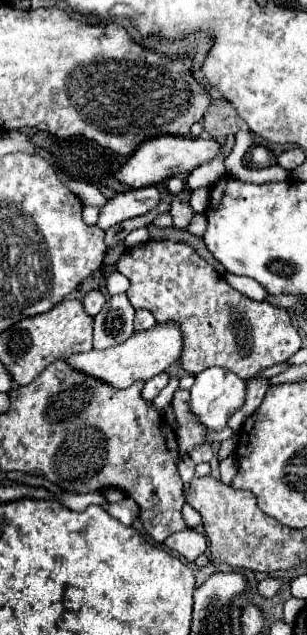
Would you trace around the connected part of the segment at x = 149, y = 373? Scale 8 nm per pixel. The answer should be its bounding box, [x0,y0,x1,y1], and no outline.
[65,325,183,389]

